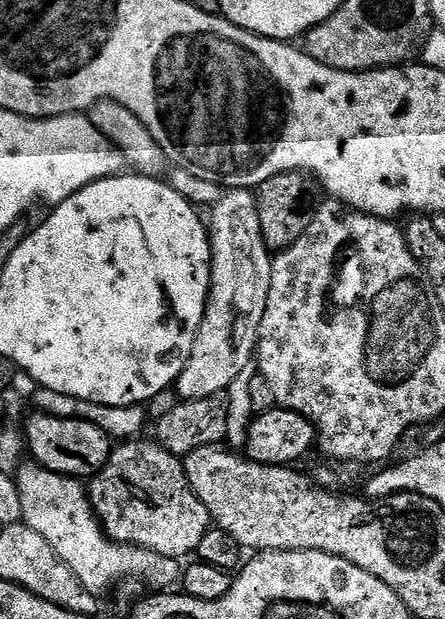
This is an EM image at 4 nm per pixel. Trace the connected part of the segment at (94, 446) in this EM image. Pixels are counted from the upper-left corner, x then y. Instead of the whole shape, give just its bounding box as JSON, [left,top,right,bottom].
[23,414,111,478]

